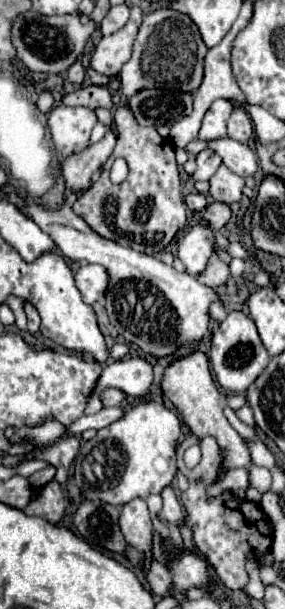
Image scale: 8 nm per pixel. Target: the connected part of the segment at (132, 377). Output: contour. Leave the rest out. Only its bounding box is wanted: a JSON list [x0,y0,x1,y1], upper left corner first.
[94,358,152,398]

